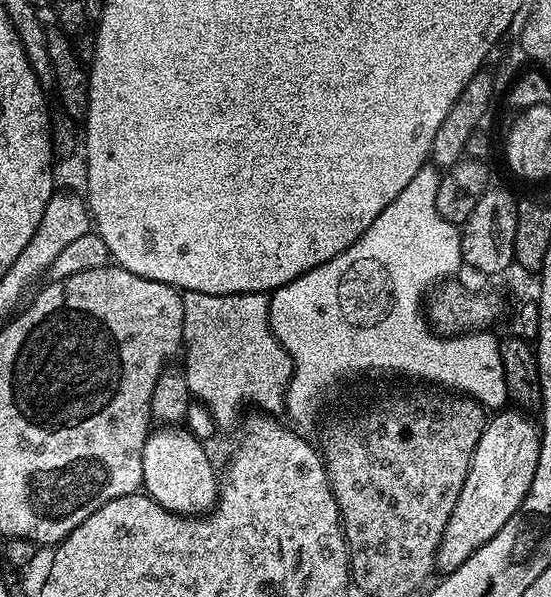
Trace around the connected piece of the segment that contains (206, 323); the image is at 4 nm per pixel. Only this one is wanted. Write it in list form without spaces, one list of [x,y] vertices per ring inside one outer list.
[[[185,291],[182,294],[182,307],[184,308],[184,328],[182,329],[184,358],[186,354],[186,367],[184,373],[186,375],[186,383],[188,384],[191,397],[205,406],[213,420],[217,423],[219,429],[226,430],[232,427],[240,418],[243,406],[256,406],[260,408],[261,413],[276,416],[279,411],[285,409],[286,390],[290,385],[291,372],[293,366],[291,358],[288,356],[286,350],[276,340],[274,333],[270,326],[270,310],[269,297],[266,294],[260,293],[242,293],[242,294],[225,294],[224,296],[212,296],[211,293],[200,293]]]

